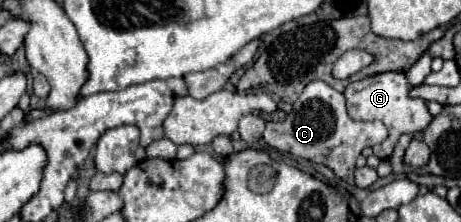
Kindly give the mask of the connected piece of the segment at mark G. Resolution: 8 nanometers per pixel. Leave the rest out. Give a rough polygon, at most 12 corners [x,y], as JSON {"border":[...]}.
{"border":[[379,73],[345,87],[357,121],[379,119],[387,159],[403,133],[431,123],[425,101],[409,97],[405,73]]}

